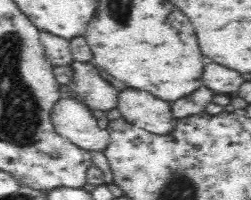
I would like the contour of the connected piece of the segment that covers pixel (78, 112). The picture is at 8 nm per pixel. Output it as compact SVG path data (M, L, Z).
M64 96L58 99L52 109L51 119L55 132L70 140L78 149L88 153L104 152L110 144L109 132L99 129L97 115L73 98Z

